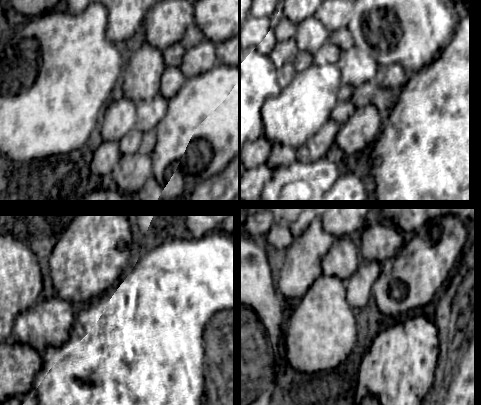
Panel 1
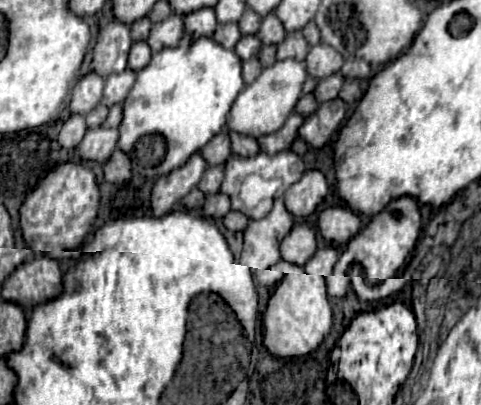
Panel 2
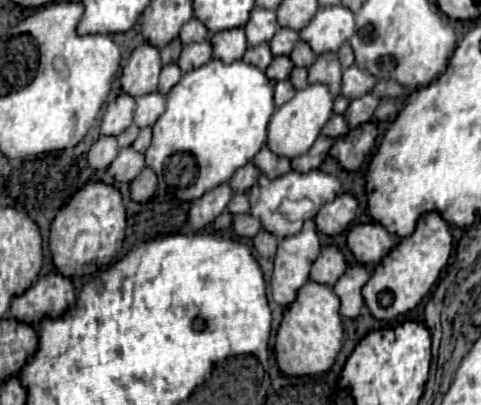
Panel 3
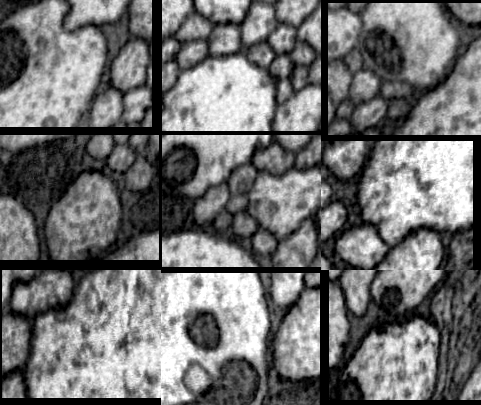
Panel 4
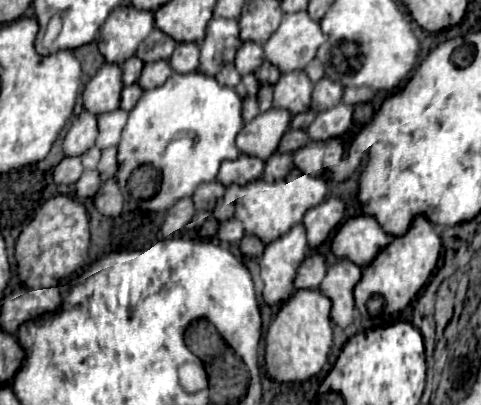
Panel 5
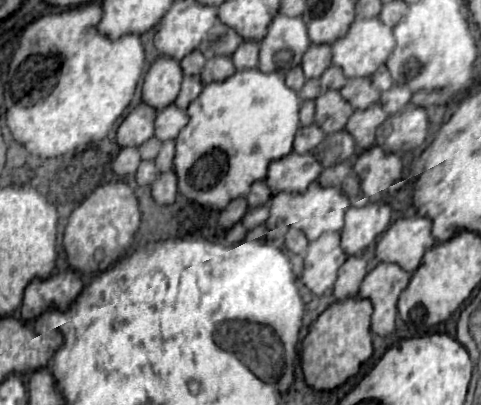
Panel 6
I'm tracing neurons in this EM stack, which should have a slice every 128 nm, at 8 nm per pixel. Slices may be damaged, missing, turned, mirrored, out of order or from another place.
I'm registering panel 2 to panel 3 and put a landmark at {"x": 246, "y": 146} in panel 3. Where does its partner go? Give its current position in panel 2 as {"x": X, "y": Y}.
{"x": 214, "y": 127}

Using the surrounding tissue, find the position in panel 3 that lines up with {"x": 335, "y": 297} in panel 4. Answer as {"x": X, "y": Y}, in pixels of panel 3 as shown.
{"x": 327, "y": 302}

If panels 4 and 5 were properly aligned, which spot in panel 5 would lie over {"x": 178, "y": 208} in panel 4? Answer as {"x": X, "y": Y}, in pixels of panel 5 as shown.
{"x": 146, "y": 225}

